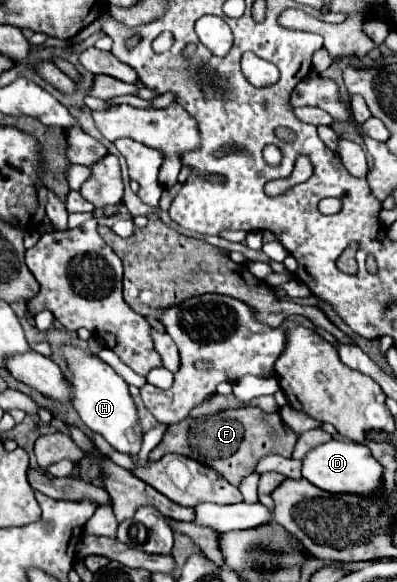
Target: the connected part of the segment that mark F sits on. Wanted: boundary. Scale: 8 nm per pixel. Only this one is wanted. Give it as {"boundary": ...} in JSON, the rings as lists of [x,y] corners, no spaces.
{"boundary":[[[243,406],[203,418],[187,418],[179,424],[169,426],[161,442],[151,450],[149,460],[159,460],[169,452],[183,454],[215,468],[227,482],[239,486],[241,480],[255,470],[259,458],[269,454],[291,456],[295,442],[297,436],[289,428],[285,428],[279,414],[265,414],[255,406]]]}

